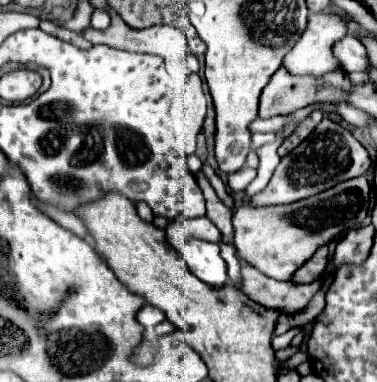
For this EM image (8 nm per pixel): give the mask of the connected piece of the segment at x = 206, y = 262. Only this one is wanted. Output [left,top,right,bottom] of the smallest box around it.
[166,219,228,287]

